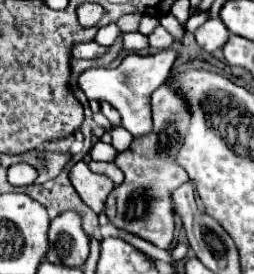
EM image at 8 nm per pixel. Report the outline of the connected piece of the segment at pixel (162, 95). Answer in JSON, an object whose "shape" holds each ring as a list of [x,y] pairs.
{"shape":[[[164,81],[152,93],[152,115],[154,129],[150,135],[134,137],[132,145],[118,153],[114,163],[124,173],[124,181],[116,185],[106,199],[106,215],[108,219],[124,231],[130,231],[160,249],[168,249],[174,235],[174,201],[172,193],[186,183],[186,169],[176,163],[178,149],[182,147],[182,139],[186,137],[186,129],[190,125],[190,109],[188,101],[184,101],[168,81]]]}

